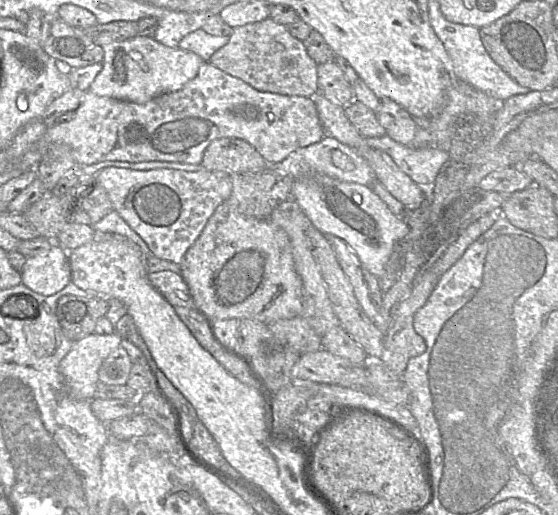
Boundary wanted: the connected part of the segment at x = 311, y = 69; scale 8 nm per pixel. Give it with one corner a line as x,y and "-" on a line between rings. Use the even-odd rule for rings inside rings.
271,18
233,28
228,43
209,62
261,92
313,99
319,93
318,64
308,55
304,42
292,36
287,26

